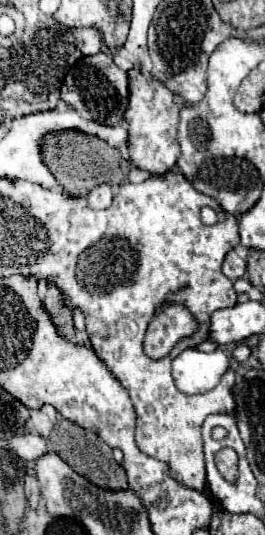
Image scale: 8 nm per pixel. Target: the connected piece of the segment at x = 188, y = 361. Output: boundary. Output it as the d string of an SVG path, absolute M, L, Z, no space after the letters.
M185 349L173 359L175 381L183 383L183 391L189 391L191 395L213 389L227 369L229 359L221 349L215 349L213 353Z

